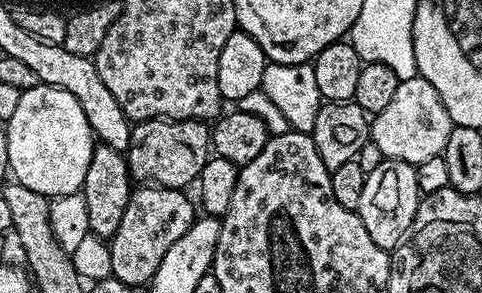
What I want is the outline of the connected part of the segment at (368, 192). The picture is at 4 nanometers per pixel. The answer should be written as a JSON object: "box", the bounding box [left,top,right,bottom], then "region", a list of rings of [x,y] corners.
{"box":[357,159,420,251],"region":[[[385,159],[372,173],[367,174],[365,187],[361,187],[361,203],[357,212],[361,223],[365,223],[365,231],[369,231],[369,236],[373,238],[373,243],[391,251],[410,234],[420,200],[415,166],[404,161]]]}

